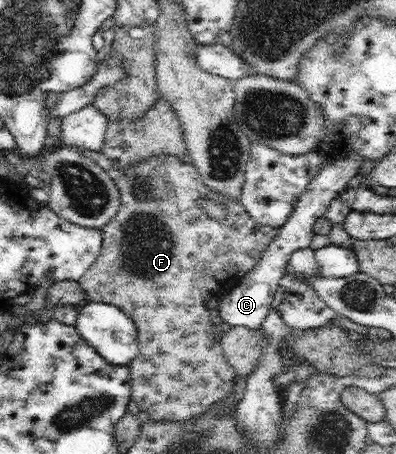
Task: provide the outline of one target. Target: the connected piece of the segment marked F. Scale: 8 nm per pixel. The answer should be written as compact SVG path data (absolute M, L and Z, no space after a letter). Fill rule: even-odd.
M161 154L160 156L148 157L146 160L140 161L137 164L131 164L126 168L121 168L120 171L116 170L114 172L114 182L120 193L118 213L107 223L107 226L101 229L102 249L100 255L93 262L93 265L87 269L87 272L81 277L78 283L83 291L85 291L88 301L116 305L135 322L136 328L138 329L138 357L135 357L128 364L131 378L132 400L137 403L140 409L146 411L153 422L182 422L183 420L204 414L213 403L217 403L223 397L227 397L230 393L233 393L233 387L235 387L238 379L235 370L229 365L227 358L223 356L222 343L219 337L214 337L213 332L211 332L213 331L215 323L211 321L205 302L213 293L223 293L235 281L238 283L241 282L247 276L247 273L251 272L251 269L253 269L259 259L261 259L261 256L263 256L263 253L269 247L269 243L279 235L279 228L256 223L240 201L231 199L226 195L221 195L214 189L207 187L198 174L196 166L189 161L183 162L179 156ZM203 197L207 197L223 205L227 212L223 221L211 219L197 205L197 200Z

